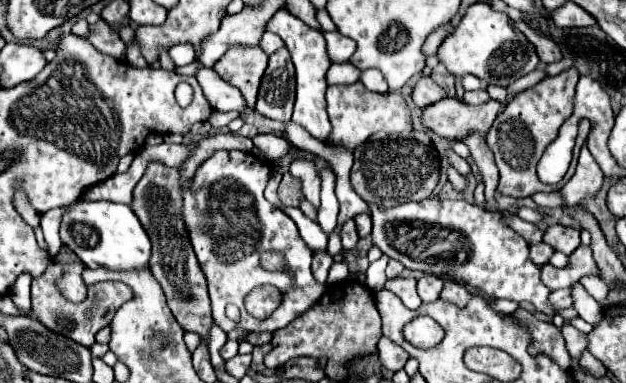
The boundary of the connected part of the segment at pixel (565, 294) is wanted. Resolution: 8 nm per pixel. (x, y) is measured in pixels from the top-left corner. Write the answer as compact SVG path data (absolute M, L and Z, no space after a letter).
M559 289L559 291L553 291L549 295L549 303L555 311L559 309L567 309L571 307L571 289Z

